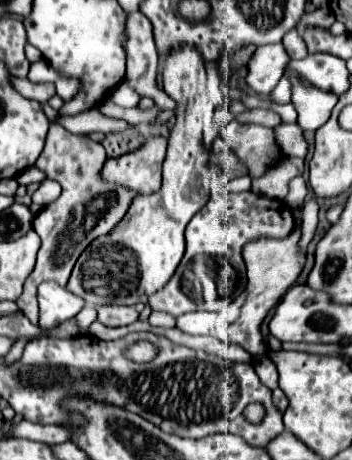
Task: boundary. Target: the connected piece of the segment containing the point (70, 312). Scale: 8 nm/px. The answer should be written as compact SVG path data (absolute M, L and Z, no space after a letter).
M43 282L39 286L39 326L55 328L61 322L73 318L81 308L83 300L71 294L67 288L55 286L55 282Z

